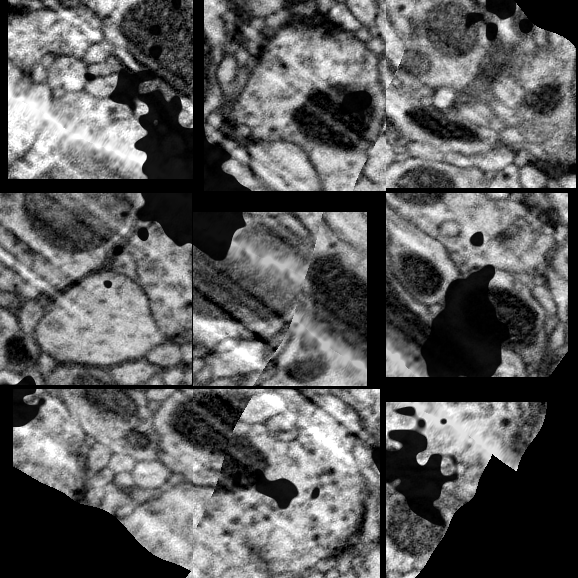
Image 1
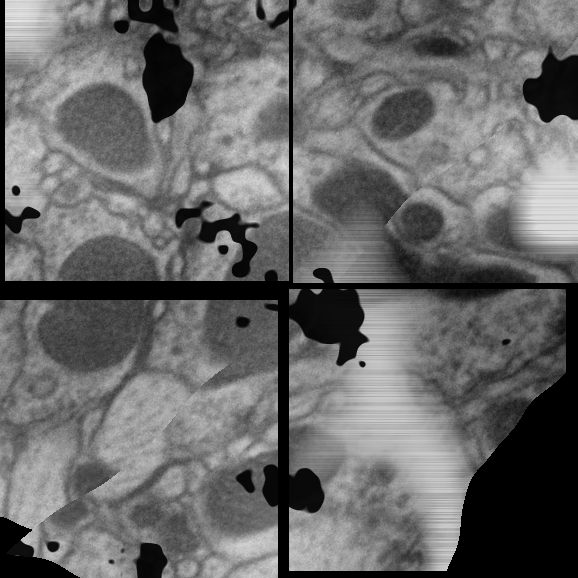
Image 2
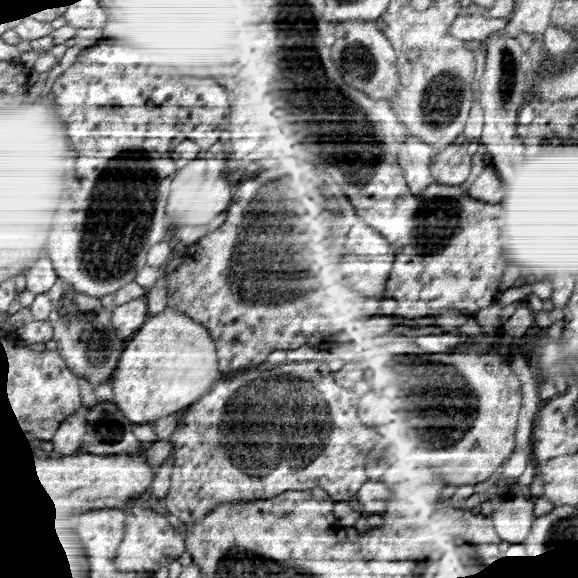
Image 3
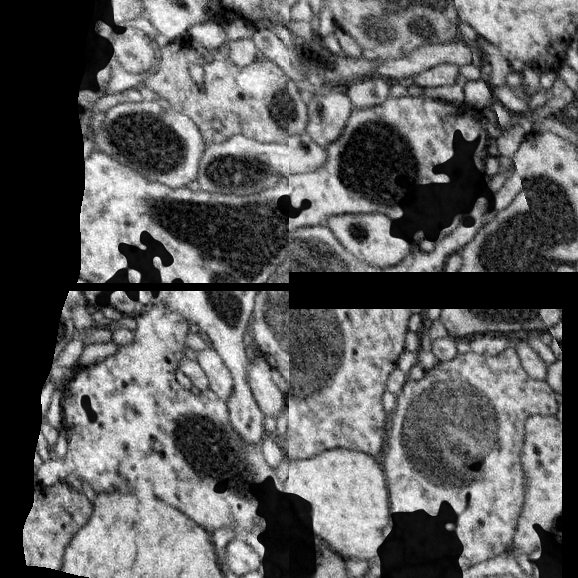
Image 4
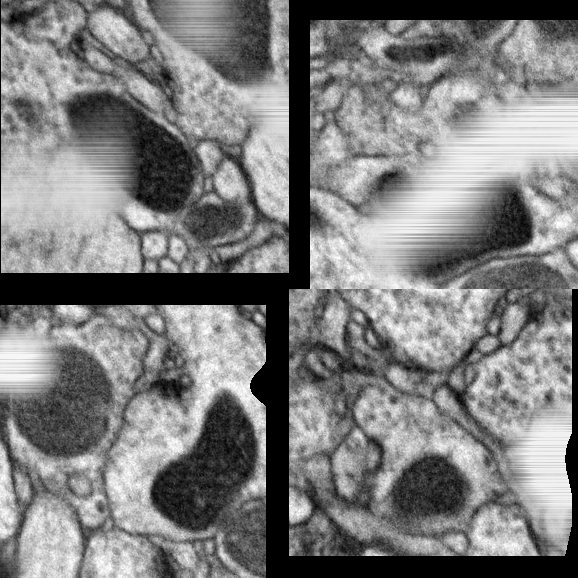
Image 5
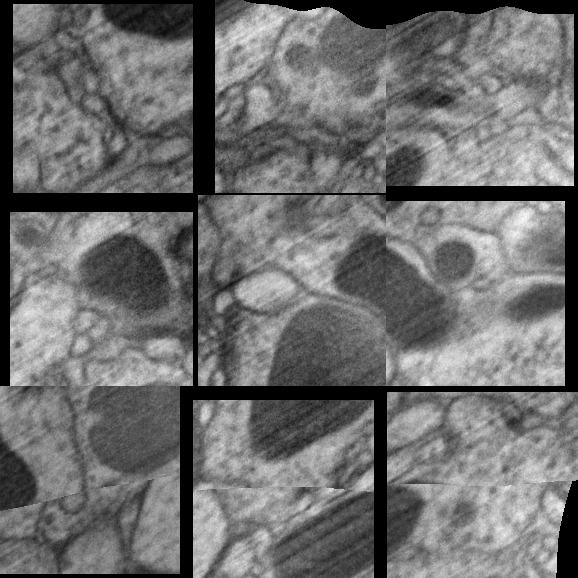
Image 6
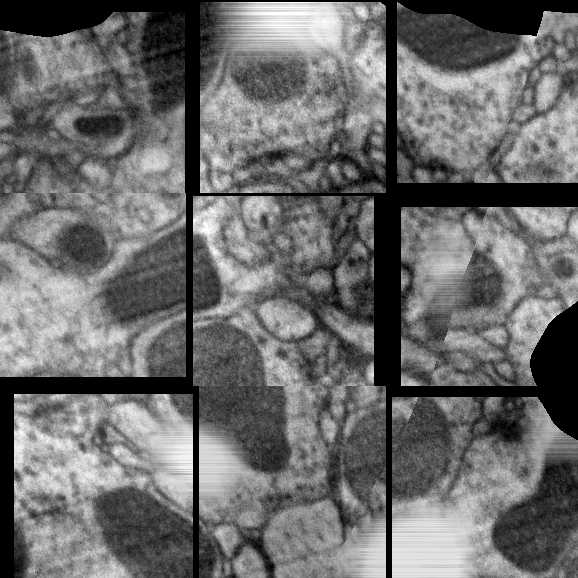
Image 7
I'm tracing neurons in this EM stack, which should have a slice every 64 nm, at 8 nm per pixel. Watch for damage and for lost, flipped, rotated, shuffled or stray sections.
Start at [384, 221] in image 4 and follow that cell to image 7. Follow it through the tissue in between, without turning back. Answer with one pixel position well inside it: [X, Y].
[291, 322]

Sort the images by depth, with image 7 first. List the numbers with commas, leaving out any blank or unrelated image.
7, 5, 6, 2, 3, 1, 4

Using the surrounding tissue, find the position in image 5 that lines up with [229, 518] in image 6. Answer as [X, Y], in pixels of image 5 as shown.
[241, 138]

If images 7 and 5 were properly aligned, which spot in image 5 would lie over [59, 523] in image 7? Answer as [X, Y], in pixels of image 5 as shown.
[34, 129]

